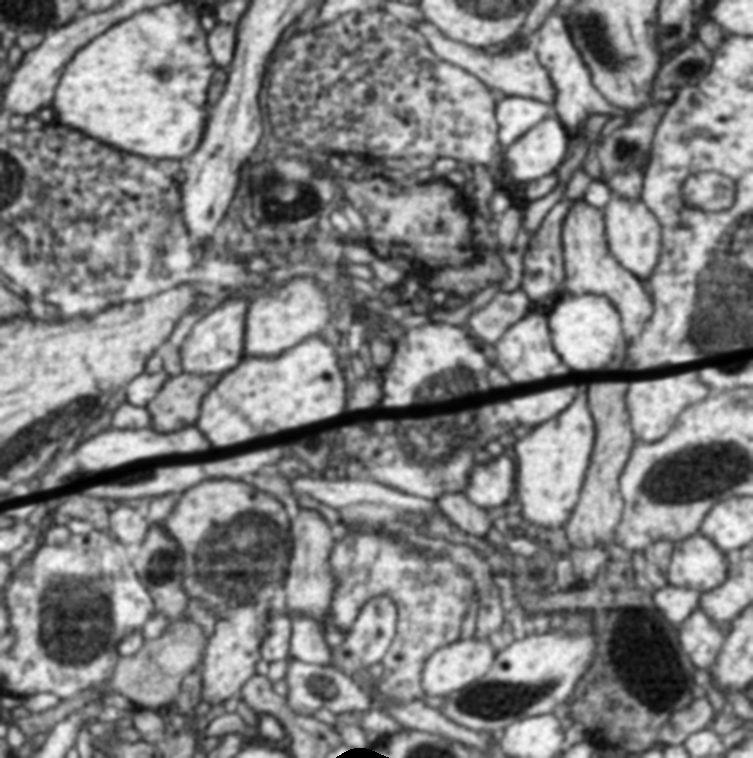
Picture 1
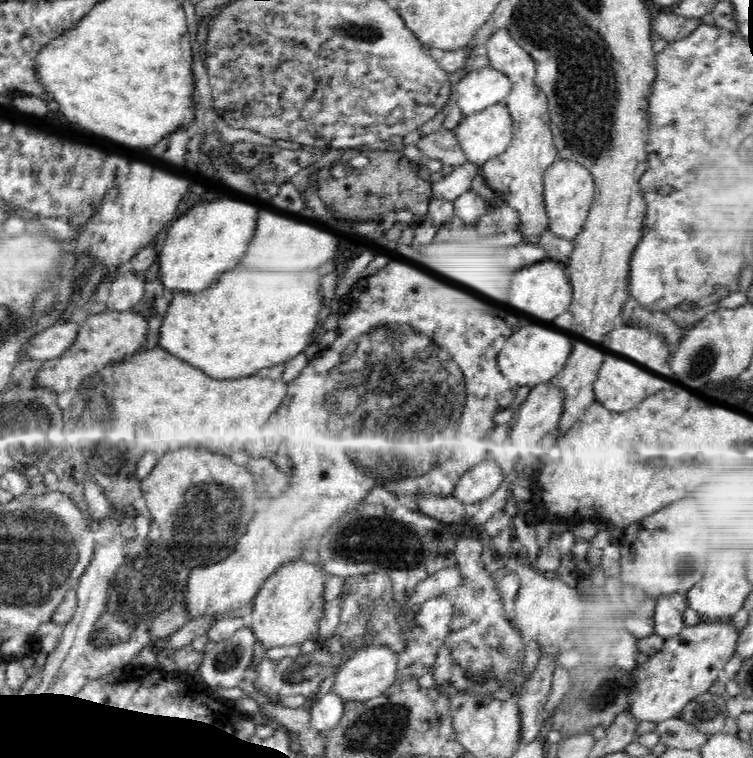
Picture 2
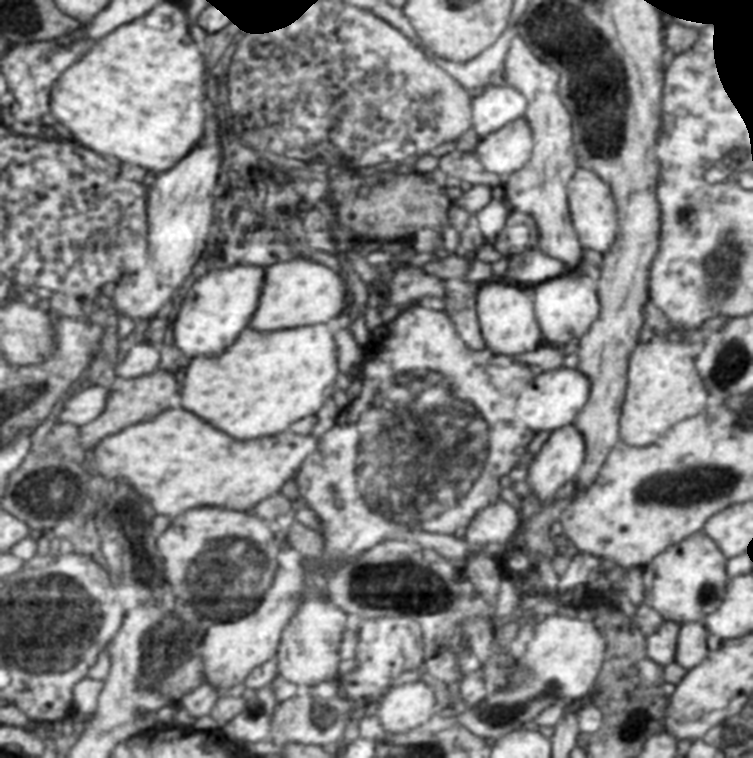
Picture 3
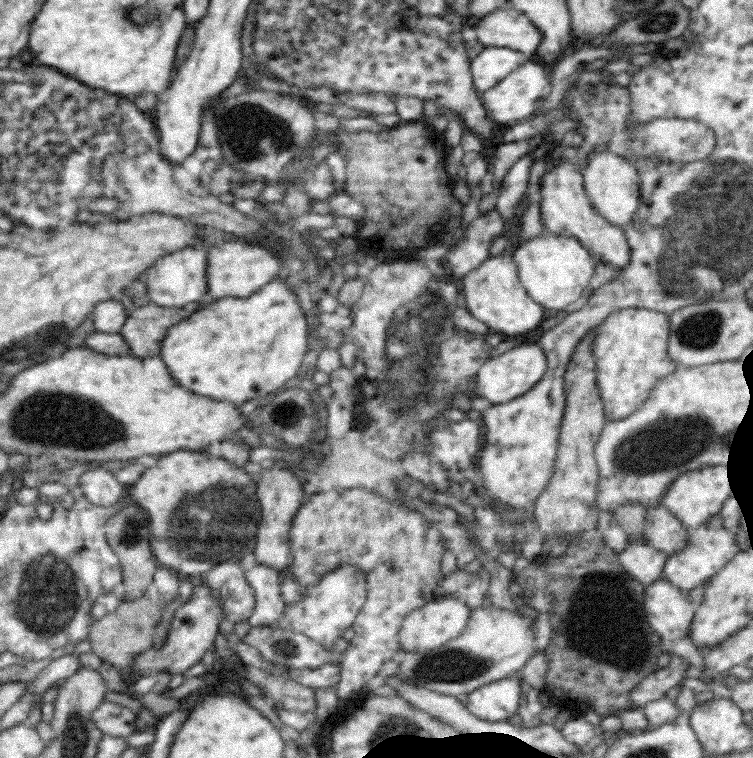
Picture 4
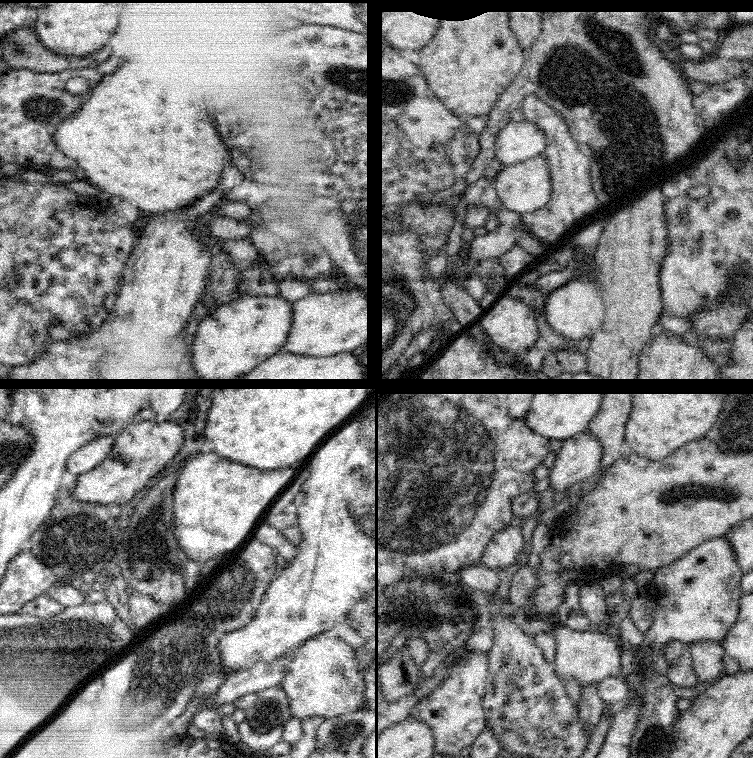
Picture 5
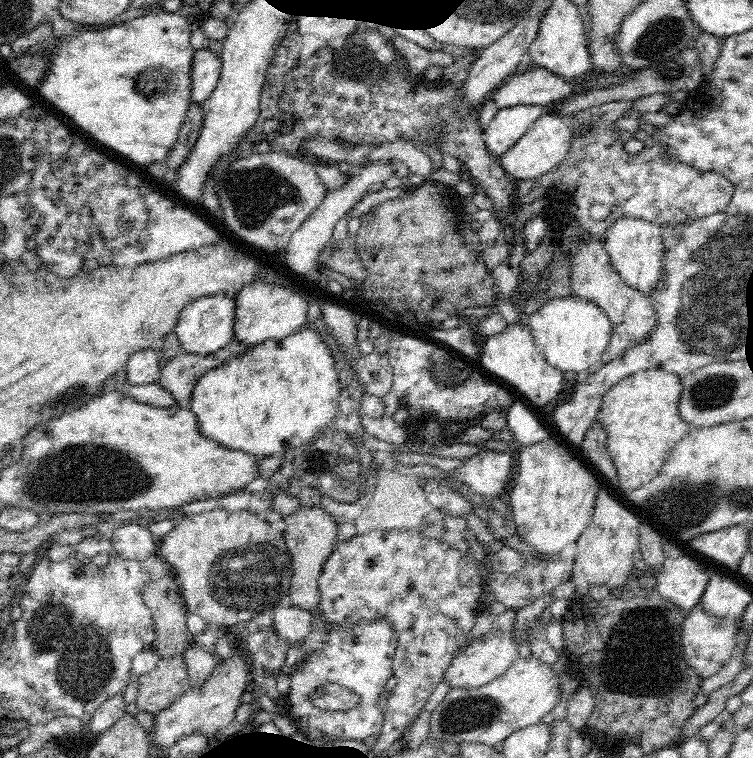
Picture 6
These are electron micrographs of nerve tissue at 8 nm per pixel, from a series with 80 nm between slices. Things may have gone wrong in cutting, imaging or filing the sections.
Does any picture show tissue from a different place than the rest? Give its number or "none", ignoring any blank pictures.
none

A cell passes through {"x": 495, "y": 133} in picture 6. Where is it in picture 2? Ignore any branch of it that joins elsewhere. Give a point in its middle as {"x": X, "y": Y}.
{"x": 478, "y": 90}

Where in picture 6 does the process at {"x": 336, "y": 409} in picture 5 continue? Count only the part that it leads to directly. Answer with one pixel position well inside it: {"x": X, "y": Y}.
{"x": 277, "y": 395}

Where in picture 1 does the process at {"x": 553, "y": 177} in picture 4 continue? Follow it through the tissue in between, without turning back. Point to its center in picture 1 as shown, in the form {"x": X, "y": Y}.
{"x": 589, "y": 267}

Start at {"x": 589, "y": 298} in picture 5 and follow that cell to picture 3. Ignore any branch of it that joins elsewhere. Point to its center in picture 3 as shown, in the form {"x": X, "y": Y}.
{"x": 565, "y": 307}

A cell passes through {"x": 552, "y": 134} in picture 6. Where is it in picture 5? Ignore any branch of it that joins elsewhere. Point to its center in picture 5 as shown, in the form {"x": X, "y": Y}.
{"x": 524, "y": 186}

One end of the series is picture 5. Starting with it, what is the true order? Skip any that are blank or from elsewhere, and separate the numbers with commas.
5, 2, 3, 1, 4, 6

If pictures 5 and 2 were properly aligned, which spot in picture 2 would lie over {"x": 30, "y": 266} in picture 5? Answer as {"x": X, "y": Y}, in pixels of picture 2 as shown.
{"x": 20, "y": 153}

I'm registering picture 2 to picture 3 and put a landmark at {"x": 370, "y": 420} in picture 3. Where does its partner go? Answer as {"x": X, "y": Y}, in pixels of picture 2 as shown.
{"x": 343, "y": 372}

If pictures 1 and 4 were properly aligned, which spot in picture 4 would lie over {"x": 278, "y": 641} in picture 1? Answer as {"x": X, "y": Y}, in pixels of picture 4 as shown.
{"x": 247, "y": 603}

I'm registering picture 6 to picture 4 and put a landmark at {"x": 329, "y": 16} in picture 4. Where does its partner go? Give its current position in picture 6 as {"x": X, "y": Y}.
{"x": 345, "y": 74}

